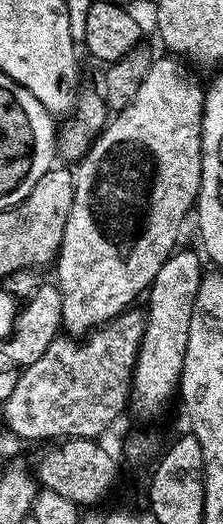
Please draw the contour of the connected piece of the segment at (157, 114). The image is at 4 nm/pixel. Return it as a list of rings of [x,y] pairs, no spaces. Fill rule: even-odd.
[[[165,55],[166,57],[155,56],[148,67],[148,75],[144,75],[144,83],[140,83],[132,103],[128,107],[117,110],[107,120],[105,129],[94,138],[93,145],[90,146],[86,156],[77,162],[74,173],[74,198],[72,199],[72,211],[68,215],[68,223],[64,227],[62,236],[62,246],[58,248],[56,256],[56,266],[58,265],[58,278],[56,284],[60,291],[62,300],[62,327],[67,334],[85,335],[101,329],[112,319],[127,312],[130,305],[138,296],[145,294],[149,290],[150,284],[156,279],[156,271],[164,267],[164,263],[169,259],[171,253],[175,252],[179,244],[178,232],[182,229],[182,224],[186,221],[186,212],[195,208],[202,182],[202,108],[206,102],[206,94],[203,86],[198,86],[194,82],[194,77],[185,69],[183,62],[177,56]]]

